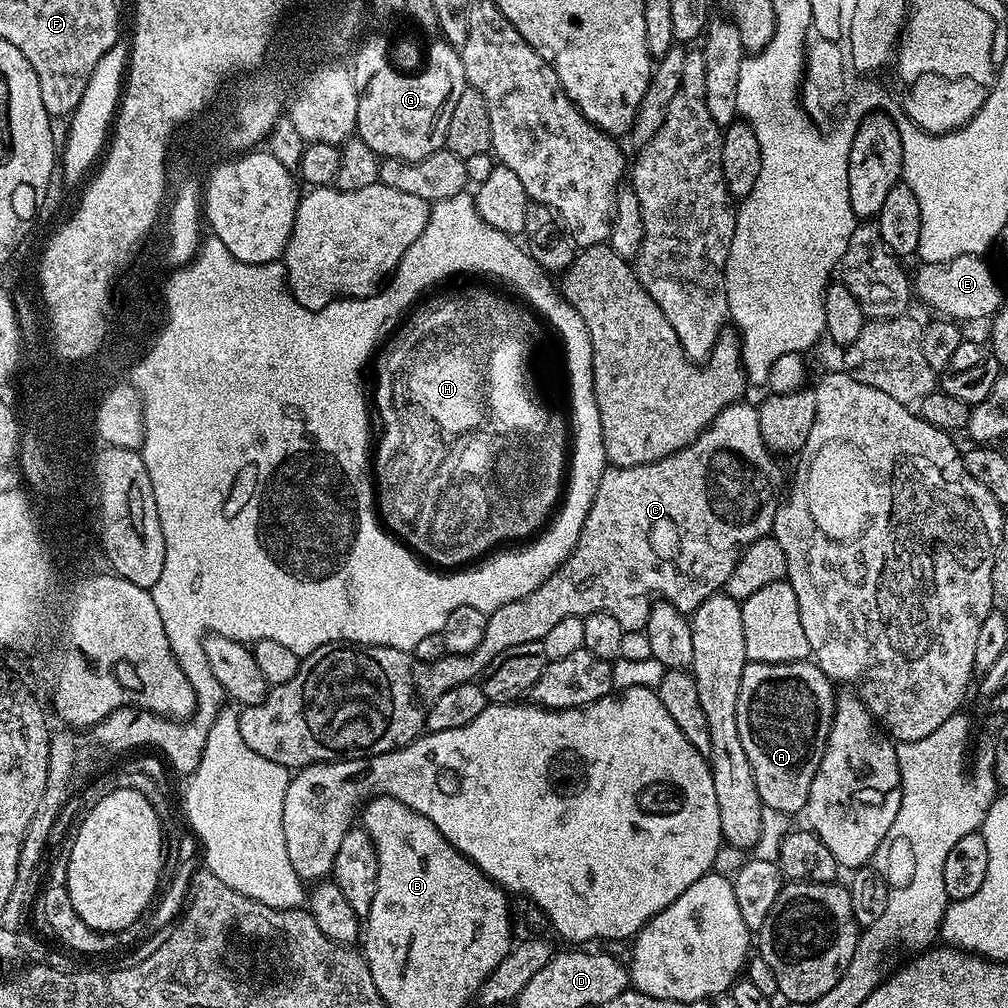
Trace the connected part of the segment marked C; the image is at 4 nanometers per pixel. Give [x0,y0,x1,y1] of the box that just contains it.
[240,402,786,770]

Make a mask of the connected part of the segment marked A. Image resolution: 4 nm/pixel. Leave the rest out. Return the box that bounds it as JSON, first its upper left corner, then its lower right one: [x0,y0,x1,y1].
[738,660,837,813]

